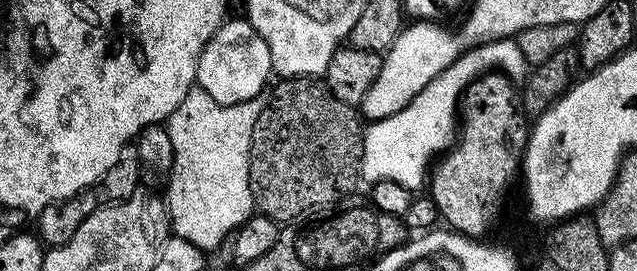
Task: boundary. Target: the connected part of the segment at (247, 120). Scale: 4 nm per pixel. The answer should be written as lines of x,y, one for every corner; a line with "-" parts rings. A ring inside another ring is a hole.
196,85
166,120
174,147
173,169
166,180
166,206
170,231
175,238
190,241
201,251
211,253
224,238
227,240
252,218
254,204
248,180
248,154
254,125
264,104
265,100
257,97
225,105
214,101
210,93

